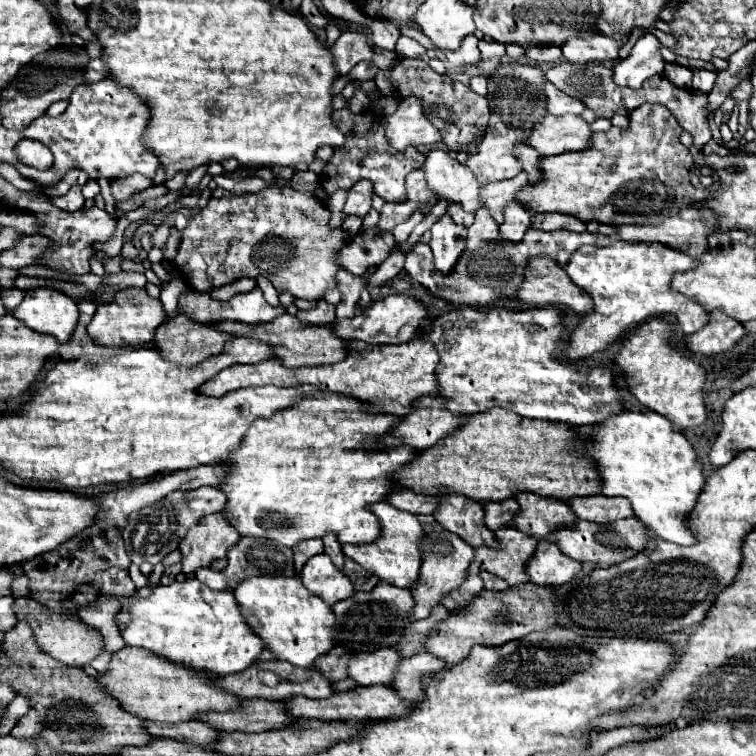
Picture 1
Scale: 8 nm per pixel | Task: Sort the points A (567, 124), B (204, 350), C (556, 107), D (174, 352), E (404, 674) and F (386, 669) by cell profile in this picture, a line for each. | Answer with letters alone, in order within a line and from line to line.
A
B D
C
E
F

